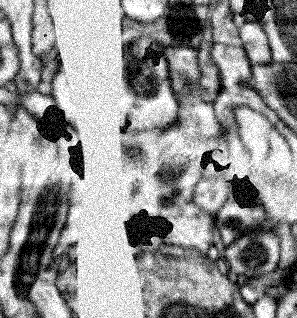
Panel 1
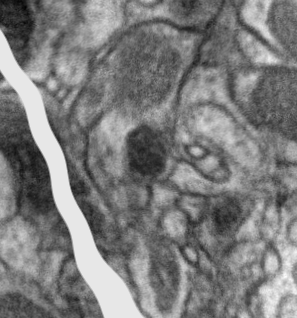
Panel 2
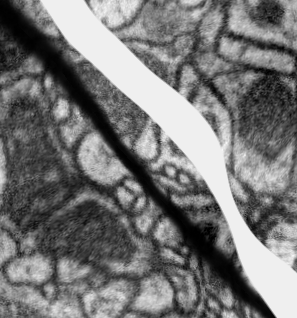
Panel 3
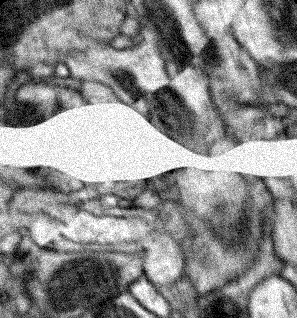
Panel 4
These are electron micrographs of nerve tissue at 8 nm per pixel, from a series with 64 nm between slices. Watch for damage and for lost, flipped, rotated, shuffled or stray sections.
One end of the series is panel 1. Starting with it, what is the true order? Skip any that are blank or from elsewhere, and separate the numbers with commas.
1, 4, 2, 3

